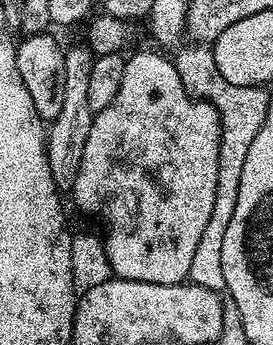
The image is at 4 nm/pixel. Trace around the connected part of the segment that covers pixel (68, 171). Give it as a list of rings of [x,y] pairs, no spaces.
[[[86,46],[70,47],[65,51],[65,94],[61,100],[61,113],[57,113],[55,119],[50,120],[47,132],[47,160],[49,161],[49,173],[53,173],[55,187],[61,193],[71,193],[75,190],[77,181],[77,169],[81,169],[81,153],[85,153],[85,137],[89,137],[93,112],[89,109],[88,86],[89,69],[93,69],[95,55]]]

